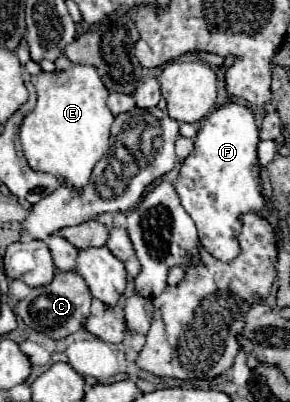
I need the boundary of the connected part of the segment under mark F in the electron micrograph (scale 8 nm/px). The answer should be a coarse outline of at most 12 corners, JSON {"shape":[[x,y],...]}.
{"shape":[[252,110],[202,120],[176,192],[202,246],[240,254],[238,216],[260,214]]}

